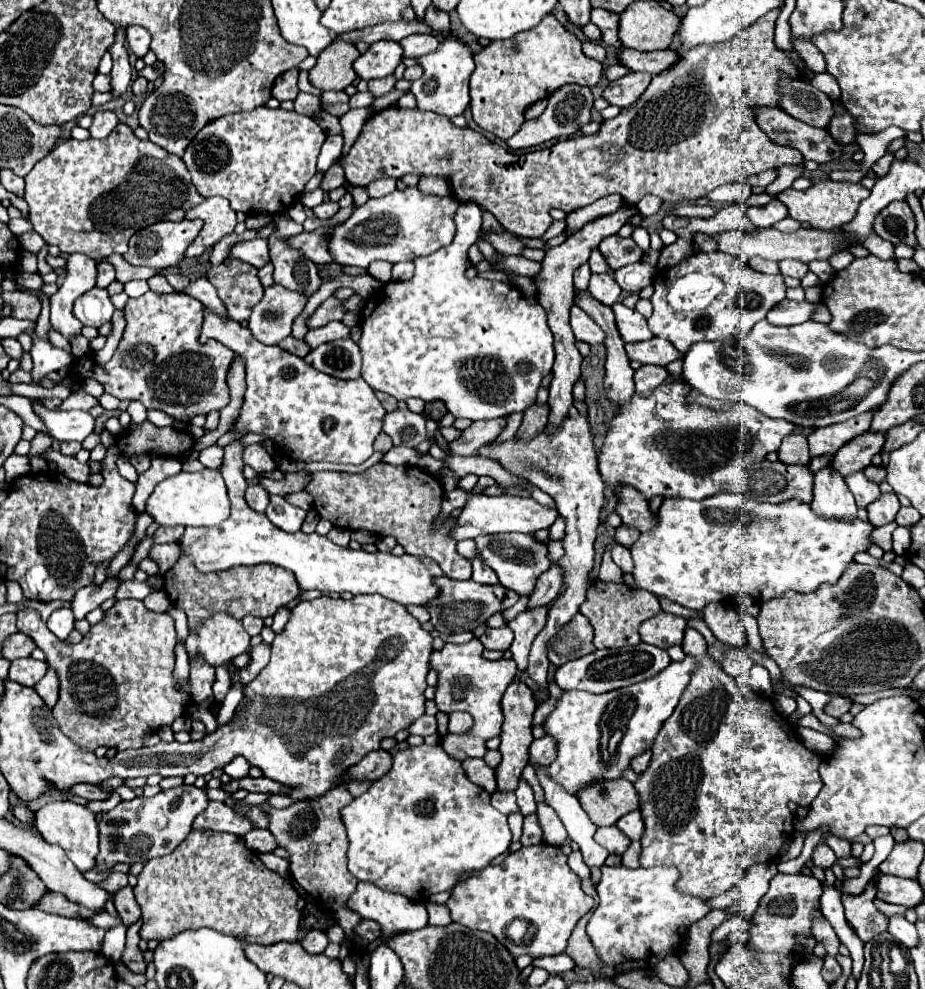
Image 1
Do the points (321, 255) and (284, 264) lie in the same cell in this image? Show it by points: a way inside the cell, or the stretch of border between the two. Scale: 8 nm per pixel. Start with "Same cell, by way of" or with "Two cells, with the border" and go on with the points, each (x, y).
Two cells, with the border (304, 230), (300, 235), (289, 237), (285, 243), (291, 249), (300, 251), (309, 261), (318, 266)

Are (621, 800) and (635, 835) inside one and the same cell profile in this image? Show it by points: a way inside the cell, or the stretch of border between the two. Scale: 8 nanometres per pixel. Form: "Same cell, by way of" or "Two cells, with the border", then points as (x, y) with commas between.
Two cells, with the border (615, 824), (619, 819), (621, 819), (621, 817), (623, 817), (623, 815), (628, 815), (629, 813), (631, 813), (631, 811), (639, 810)

